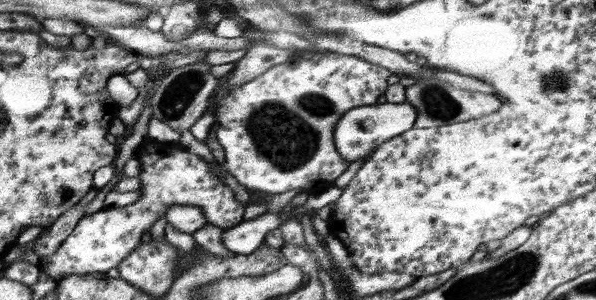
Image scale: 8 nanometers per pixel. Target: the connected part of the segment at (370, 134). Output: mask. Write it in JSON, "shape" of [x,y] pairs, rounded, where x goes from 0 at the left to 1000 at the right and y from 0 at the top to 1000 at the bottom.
{"shape":[[[681,337],[592,357],[587,370],[581,370],[560,427],[564,503],[584,550],[599,530],[616,530],[641,477],[696,423],[698,387],[700,370]]]}

